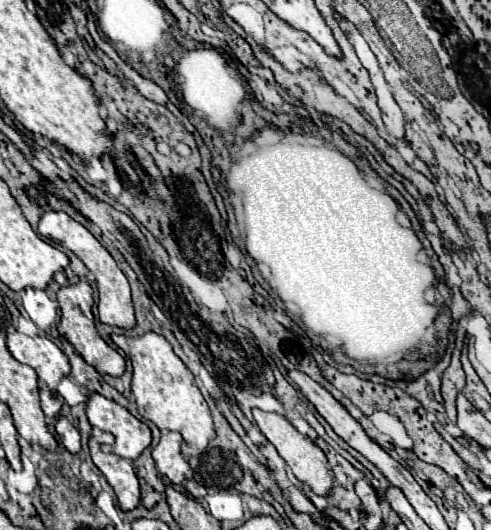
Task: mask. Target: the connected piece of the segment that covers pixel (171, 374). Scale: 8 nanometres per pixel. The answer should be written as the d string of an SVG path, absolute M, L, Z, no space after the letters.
M146 333L140 337L112 335L112 341L130 357L134 367L132 393L136 395L138 413L152 421L160 431L178 431L184 439L186 455L200 455L208 441L214 437L214 425L208 405L196 387L194 375L172 351L172 345L158 333Z

